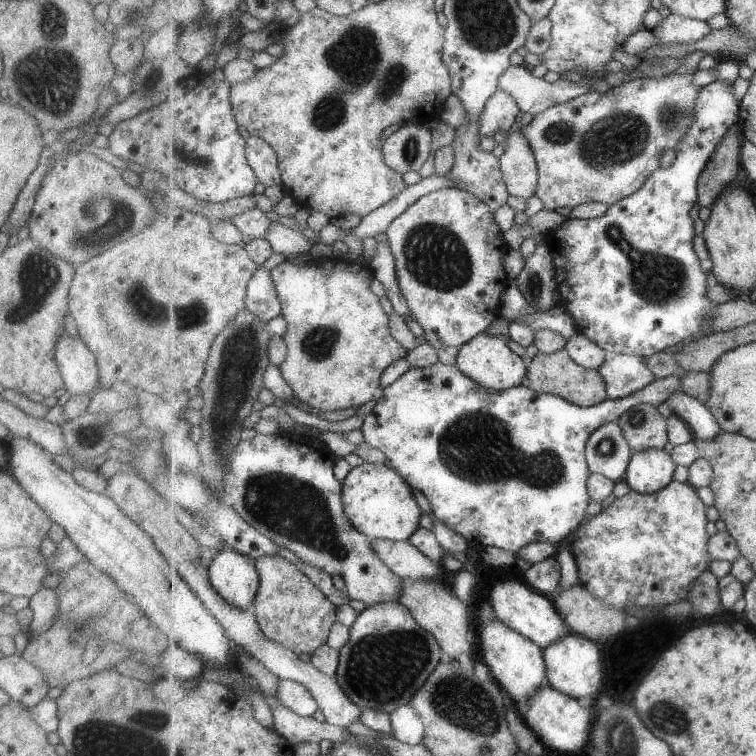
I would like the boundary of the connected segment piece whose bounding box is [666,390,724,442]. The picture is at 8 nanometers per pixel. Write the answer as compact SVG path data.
M677 390L673 396L666 401L673 413L678 414L691 425L695 440L715 440L724 430L713 411L707 408L698 398L689 396L683 390Z

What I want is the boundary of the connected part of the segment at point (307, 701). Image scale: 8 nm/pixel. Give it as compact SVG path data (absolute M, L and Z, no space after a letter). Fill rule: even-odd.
M282 679L279 684L279 698L293 712L302 717L315 716L320 710L319 703L315 700L310 690L300 682L291 679Z

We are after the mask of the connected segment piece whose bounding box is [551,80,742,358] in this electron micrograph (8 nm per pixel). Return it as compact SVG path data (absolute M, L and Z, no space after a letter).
M719 80L703 87L699 98L697 98L697 104L695 104L693 124L691 124L691 128L687 130L687 134L683 136L683 140L679 142L679 146L677 146L677 150L675 151L676 157L669 168L659 168L659 170L655 170L655 174L651 174L651 178L643 184L643 188L641 188L639 192L635 192L635 194L627 196L627 198L623 198L623 200L619 200L619 202L611 205L602 216L592 219L568 218L560 227L551 233L553 246L555 248L553 255L554 265L556 266L558 274L557 284L560 301L562 301L563 307L574 319L577 330L581 333L585 333L589 338L594 339L595 342L598 342L599 346L602 346L603 350L606 350L609 355L635 354L635 356L641 356L641 358L649 358L649 356L653 356L653 354L657 354L657 352L661 352L661 350L667 350L667 348L671 348L671 346L675 346L676 344L684 344L687 340L693 340L695 336L705 334L707 330L707 320L711 318L710 314L713 314L713 309L719 306L719 304L714 304L709 299L709 289L712 287L712 284L715 283L715 279L711 276L711 272L703 271L703 268L701 268L701 258L699 258L694 247L694 238L697 235L697 231L691 212L698 204L698 184L703 170L707 168L711 156L715 154L715 150L717 150L717 146L721 144L721 140L723 140L723 136L727 134L727 130L729 130L735 122L742 120L740 116L740 102L735 98L733 86L735 86L735 82Z

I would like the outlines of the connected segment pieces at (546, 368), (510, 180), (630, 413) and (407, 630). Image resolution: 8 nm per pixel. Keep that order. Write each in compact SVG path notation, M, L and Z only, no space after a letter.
M561 348L559 352L553 352L553 354L539 352L528 363L527 376L523 378L523 385L533 390L563 397L570 403L582 407L595 406L609 399L607 383L603 380L601 373L575 362L566 348Z
M523 127L513 132L509 138L507 150L500 157L509 194L526 199L531 198L537 194L540 183L537 158L523 136Z
M637 404L627 410L619 420L619 426L634 452L649 448L665 448L669 440L668 419L661 416L655 404Z
M400 602L367 606L350 626L350 640L340 650L335 676L339 686L359 708L392 714L415 698L441 664L439 640L427 632Z

